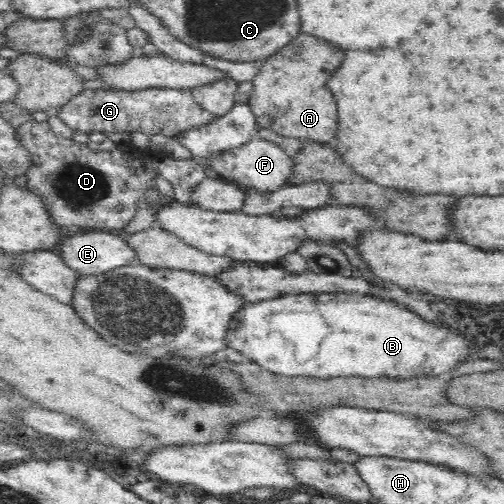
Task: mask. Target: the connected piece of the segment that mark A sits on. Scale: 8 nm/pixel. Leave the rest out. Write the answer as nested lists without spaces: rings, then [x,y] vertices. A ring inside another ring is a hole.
[[[296,36],[272,56],[252,78],[253,90],[249,102],[256,126],[270,129],[286,138],[298,138],[305,142],[314,141],[323,145],[334,144],[336,136],[336,102],[328,96],[326,82],[340,68],[344,54],[324,40],[312,36]]]

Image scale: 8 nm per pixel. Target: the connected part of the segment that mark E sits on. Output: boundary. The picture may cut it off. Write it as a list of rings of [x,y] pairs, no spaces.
[[[104,230],[64,235],[55,250],[61,260],[64,261],[64,264],[72,269],[74,274],[82,277],[99,275],[102,272],[108,272],[118,267],[137,264],[137,257],[126,243],[126,239]]]

